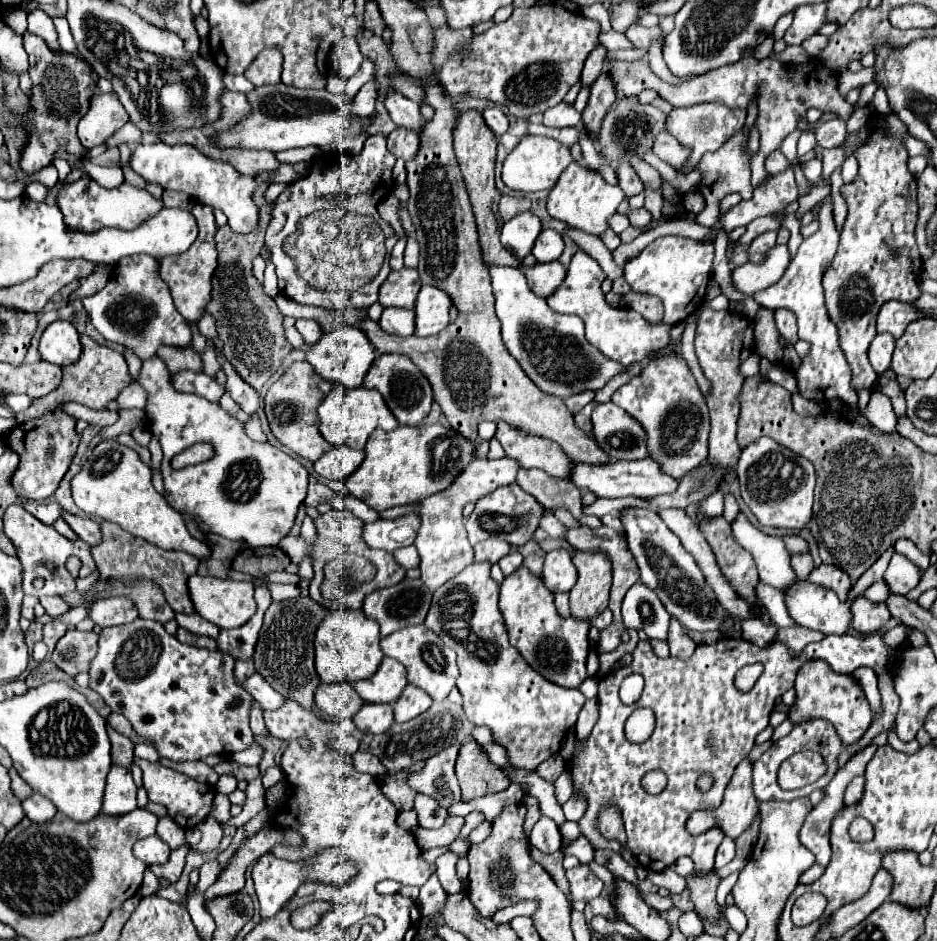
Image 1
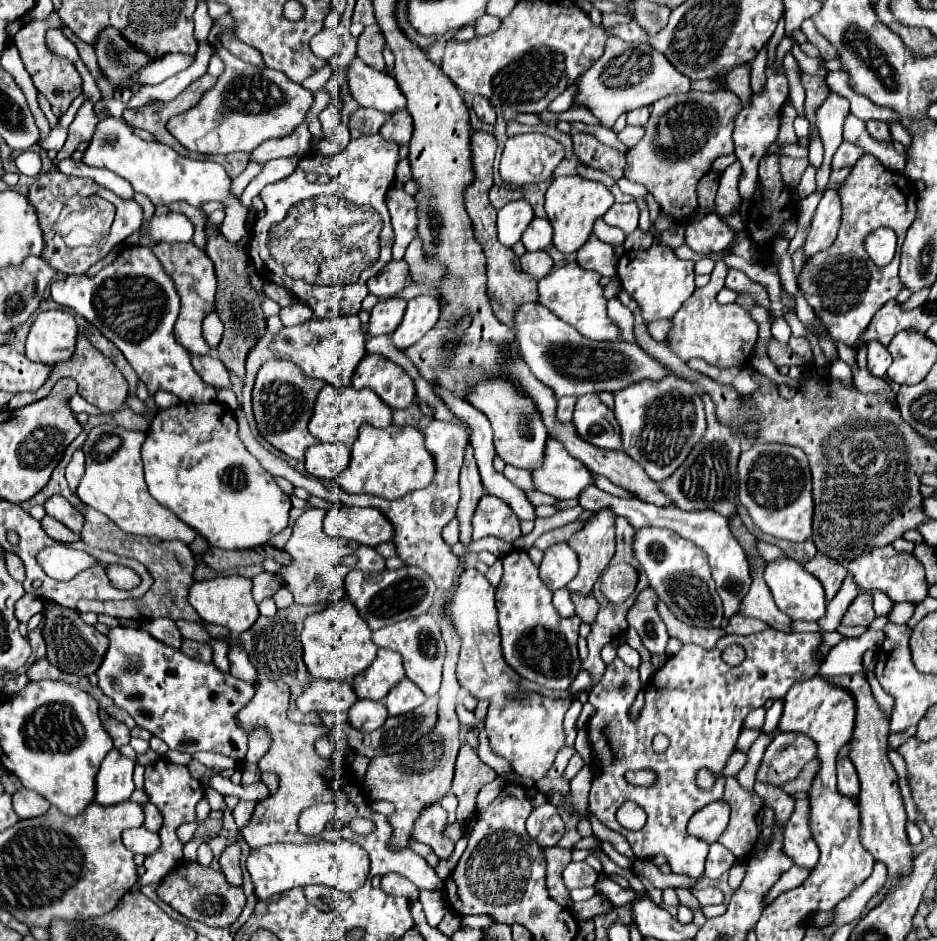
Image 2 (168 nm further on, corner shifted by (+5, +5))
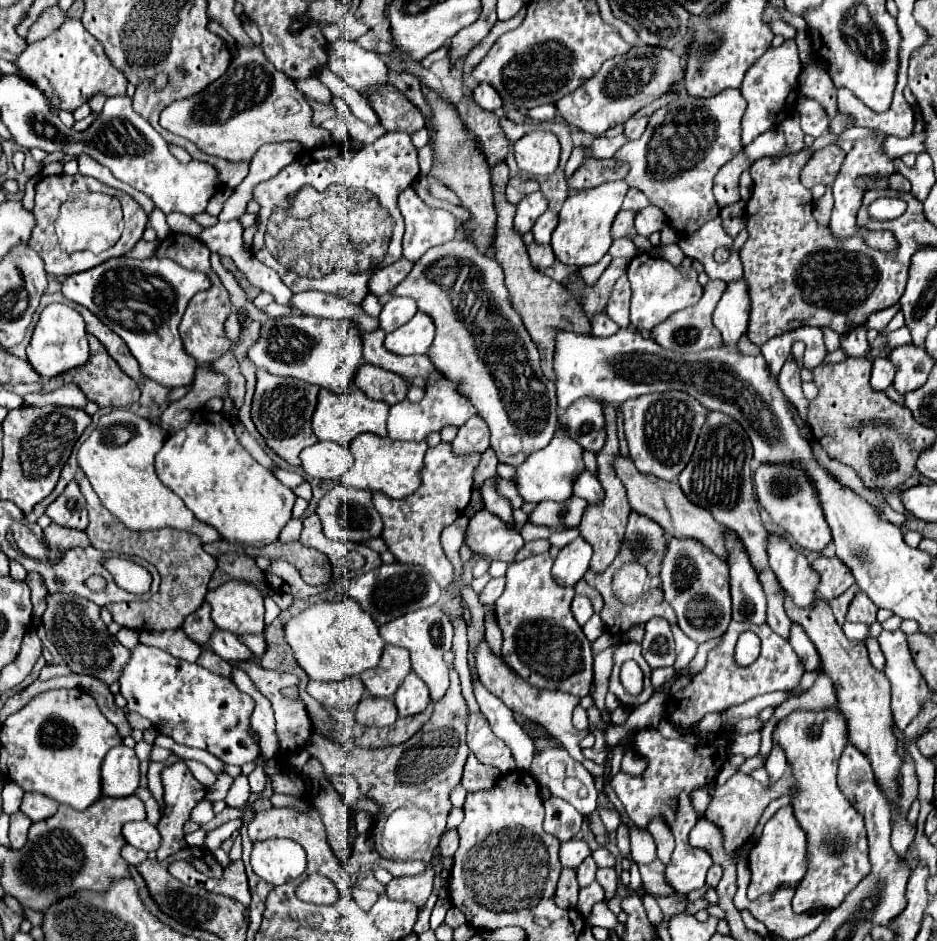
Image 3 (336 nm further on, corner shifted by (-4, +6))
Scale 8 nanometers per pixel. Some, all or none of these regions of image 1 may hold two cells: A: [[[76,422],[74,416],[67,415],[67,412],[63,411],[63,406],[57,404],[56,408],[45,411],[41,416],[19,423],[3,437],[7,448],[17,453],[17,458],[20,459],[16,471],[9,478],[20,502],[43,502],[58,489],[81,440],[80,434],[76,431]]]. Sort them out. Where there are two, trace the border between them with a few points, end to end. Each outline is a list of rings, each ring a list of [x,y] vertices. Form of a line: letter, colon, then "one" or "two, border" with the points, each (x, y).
A: one

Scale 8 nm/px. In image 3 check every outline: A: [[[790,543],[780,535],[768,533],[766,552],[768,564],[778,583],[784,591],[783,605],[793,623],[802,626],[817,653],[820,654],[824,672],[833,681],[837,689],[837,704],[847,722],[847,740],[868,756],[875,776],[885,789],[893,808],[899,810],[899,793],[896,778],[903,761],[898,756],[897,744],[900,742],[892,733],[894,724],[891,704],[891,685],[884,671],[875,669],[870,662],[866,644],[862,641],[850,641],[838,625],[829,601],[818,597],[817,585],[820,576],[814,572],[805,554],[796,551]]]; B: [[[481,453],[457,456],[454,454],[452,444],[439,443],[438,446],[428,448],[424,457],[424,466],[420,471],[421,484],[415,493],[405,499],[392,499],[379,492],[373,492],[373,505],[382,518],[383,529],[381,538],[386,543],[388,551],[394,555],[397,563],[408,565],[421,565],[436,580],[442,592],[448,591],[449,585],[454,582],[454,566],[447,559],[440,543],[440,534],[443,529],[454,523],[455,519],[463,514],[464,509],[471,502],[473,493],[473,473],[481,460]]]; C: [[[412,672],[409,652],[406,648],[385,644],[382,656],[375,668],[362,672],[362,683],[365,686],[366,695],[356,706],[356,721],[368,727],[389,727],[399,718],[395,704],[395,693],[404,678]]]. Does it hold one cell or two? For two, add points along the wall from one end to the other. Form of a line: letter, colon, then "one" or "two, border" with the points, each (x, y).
A: two, border (784, 592), (803, 608), (809, 608), (817, 596)
B: one
C: two, border (366, 695), (380, 697), (394, 698)

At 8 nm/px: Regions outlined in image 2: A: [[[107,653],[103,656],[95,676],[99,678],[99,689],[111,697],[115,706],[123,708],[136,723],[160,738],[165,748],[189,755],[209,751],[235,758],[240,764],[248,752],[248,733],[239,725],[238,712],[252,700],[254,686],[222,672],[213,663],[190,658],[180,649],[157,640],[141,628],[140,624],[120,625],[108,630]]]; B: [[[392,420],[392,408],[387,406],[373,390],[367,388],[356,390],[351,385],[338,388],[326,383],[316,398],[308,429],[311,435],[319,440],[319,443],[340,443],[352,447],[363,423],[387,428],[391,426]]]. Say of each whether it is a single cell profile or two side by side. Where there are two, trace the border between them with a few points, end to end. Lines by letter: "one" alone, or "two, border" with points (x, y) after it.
A: one
B: one

